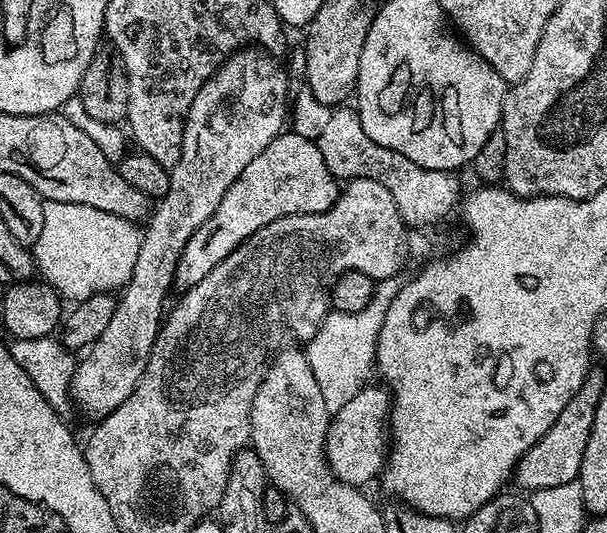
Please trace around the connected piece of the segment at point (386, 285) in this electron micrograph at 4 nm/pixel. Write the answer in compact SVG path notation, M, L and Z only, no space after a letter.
M403 272L395 273L393 276L388 276L384 280L380 280L375 284L374 293L368 305L358 312L342 312L340 310L330 311L324 317L323 323L319 325L318 331L307 342L306 352L308 354L308 362L311 365L311 370L314 371L314 377L318 379L319 387L322 389L323 397L330 402L330 407L333 412L341 410L342 407L350 403L358 391L364 389L369 384L369 377L374 373L376 360L377 340L381 333L382 324L386 319L386 313L389 310L390 304L394 301L402 287L406 285L409 278Z

